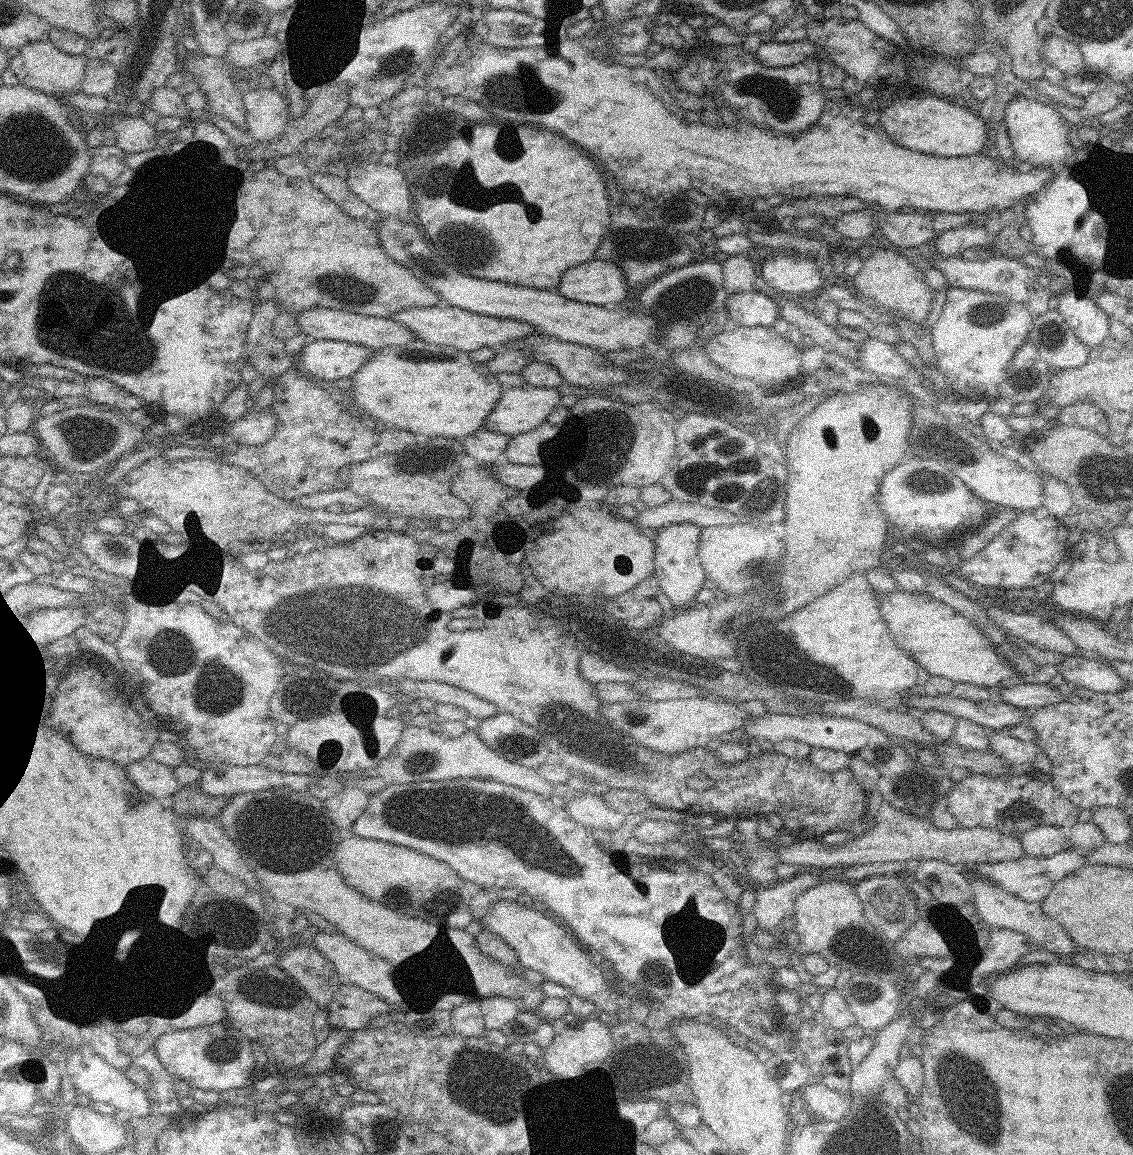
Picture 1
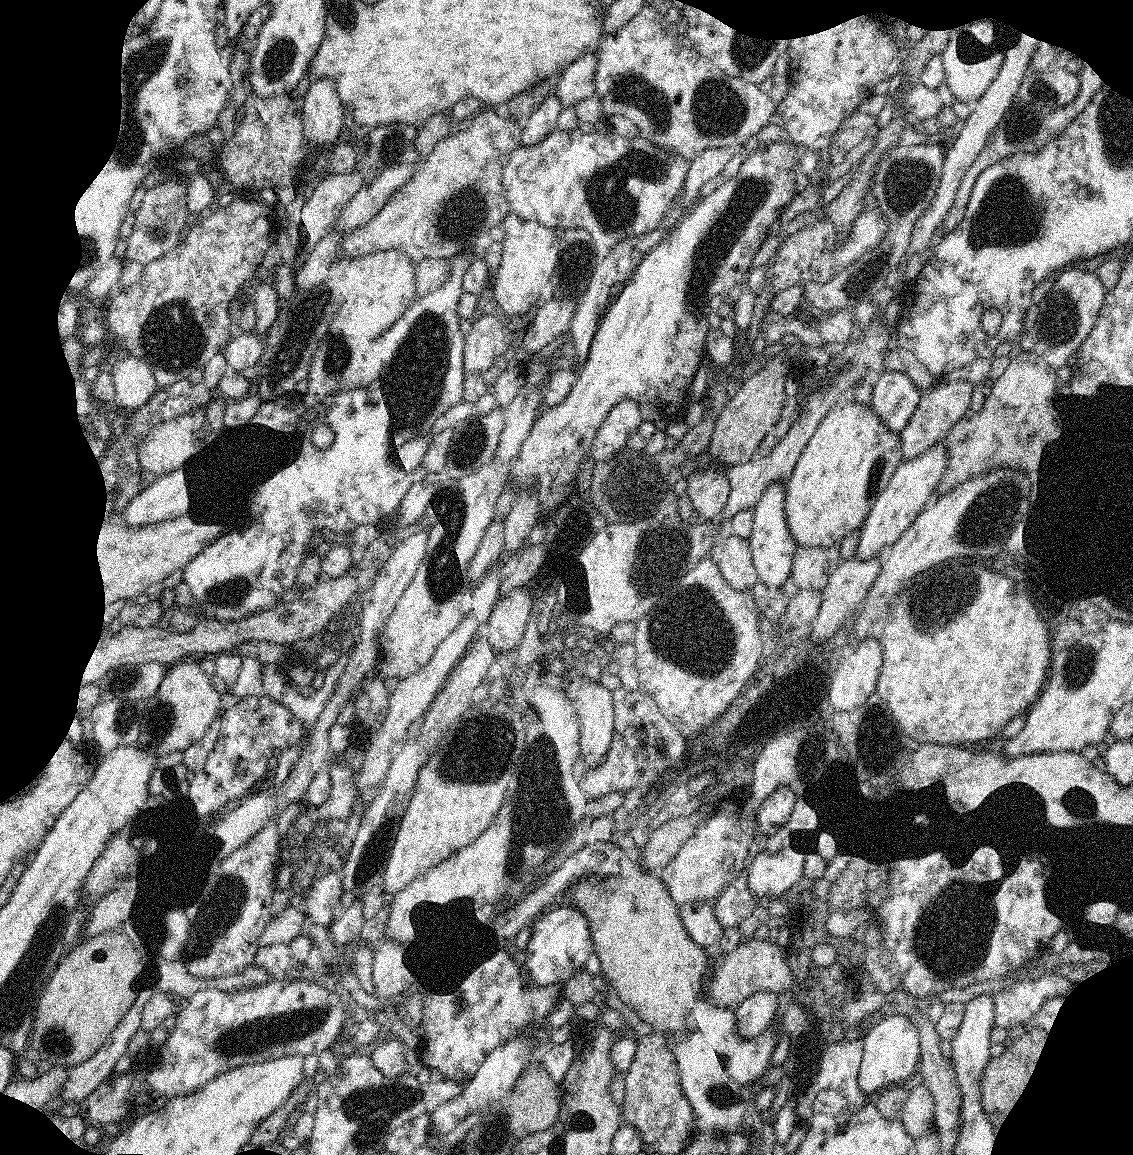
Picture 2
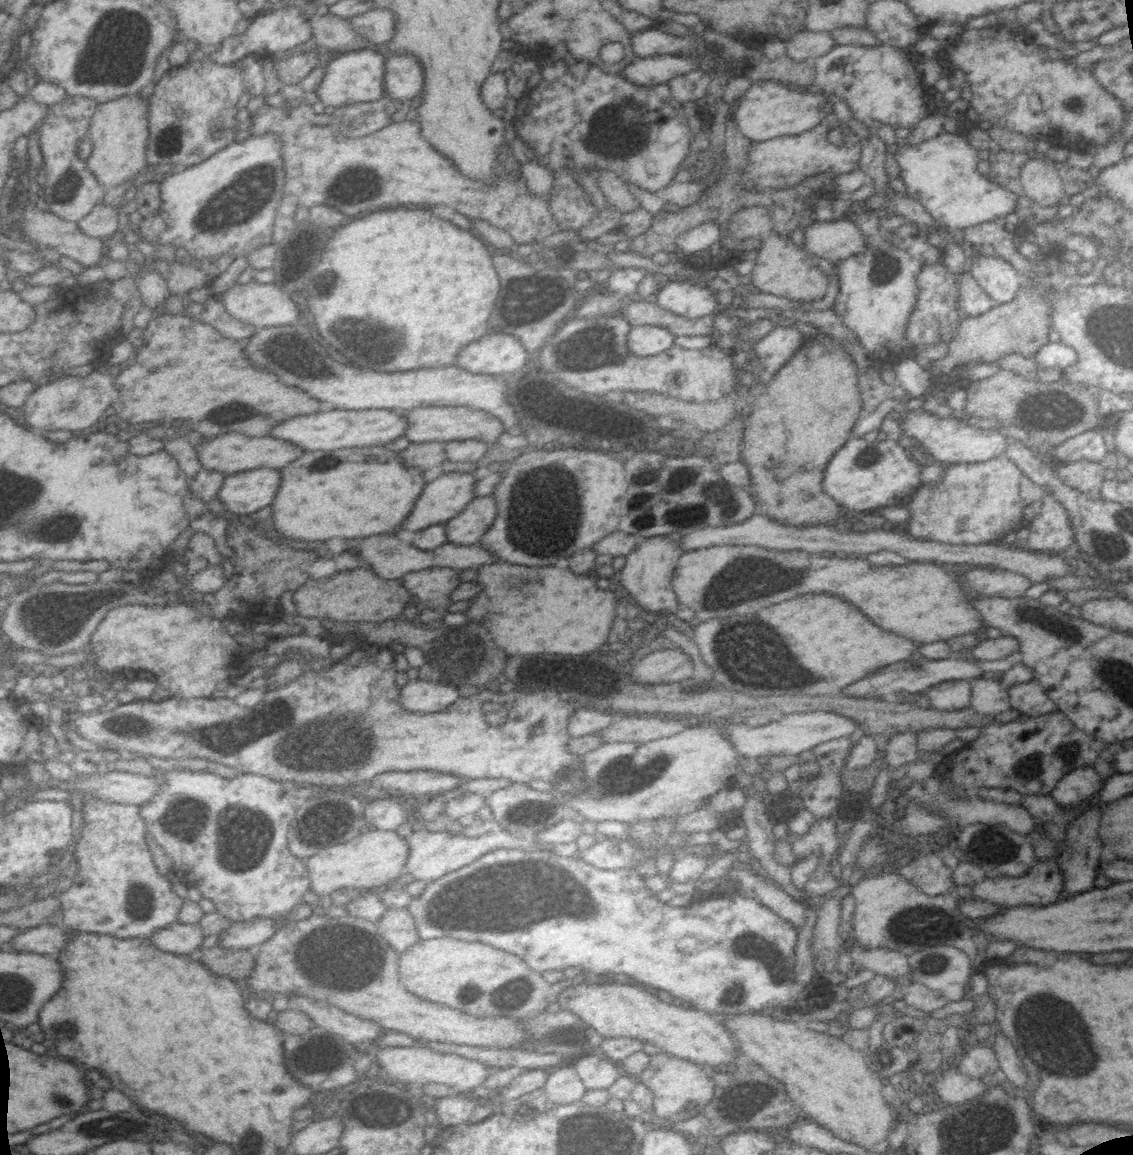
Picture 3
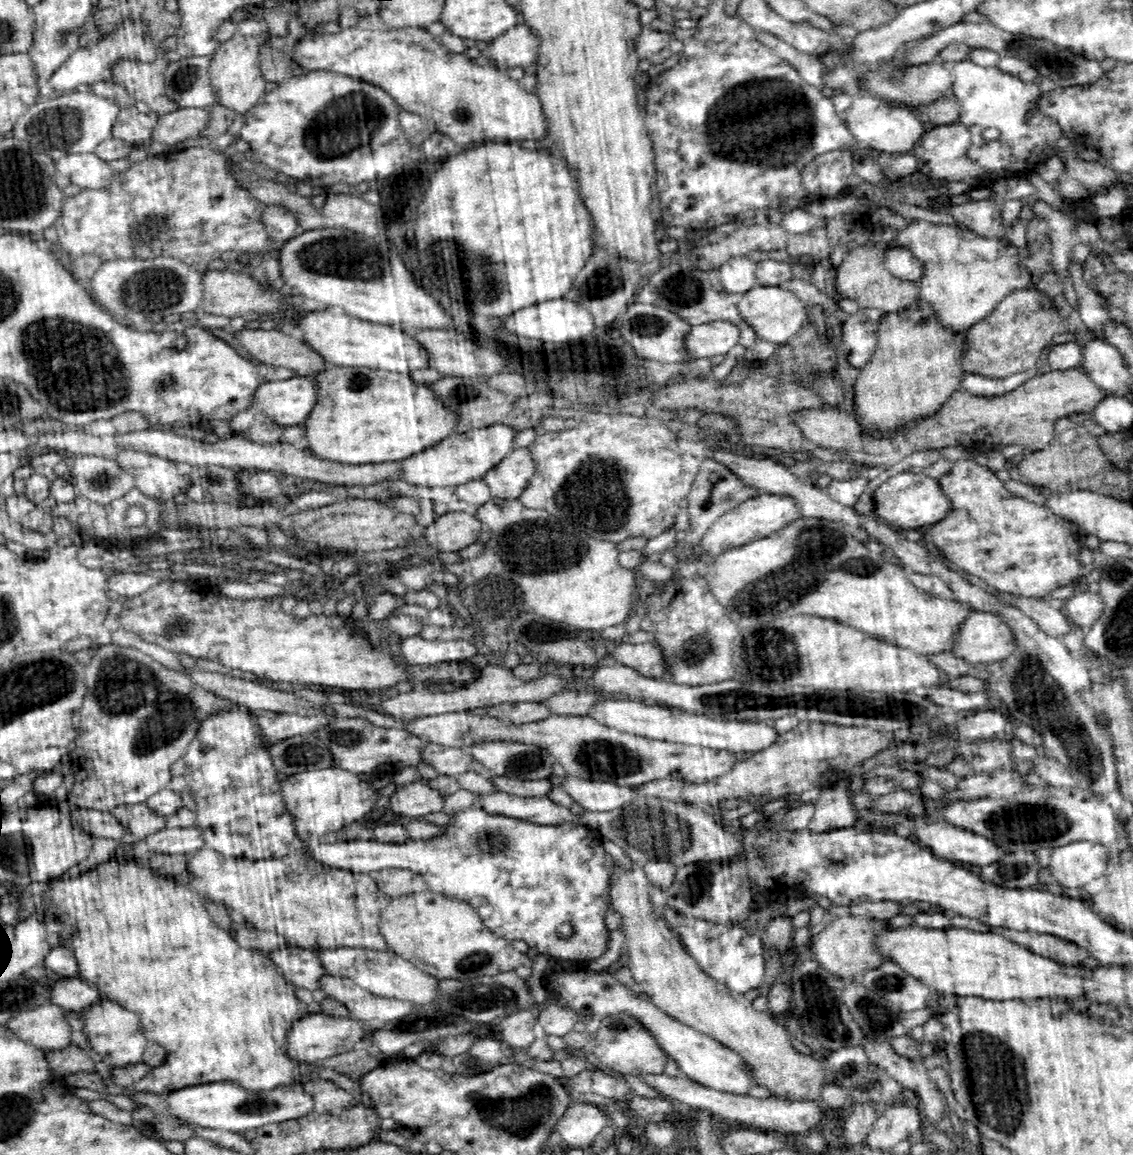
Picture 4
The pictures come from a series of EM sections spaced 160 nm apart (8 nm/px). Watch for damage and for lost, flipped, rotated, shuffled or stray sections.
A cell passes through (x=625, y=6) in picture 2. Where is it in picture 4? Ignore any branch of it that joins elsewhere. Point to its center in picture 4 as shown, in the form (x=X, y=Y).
(x=100, y=824)

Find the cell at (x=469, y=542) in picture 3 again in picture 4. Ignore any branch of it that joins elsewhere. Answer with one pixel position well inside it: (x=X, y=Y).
(x=509, y=481)

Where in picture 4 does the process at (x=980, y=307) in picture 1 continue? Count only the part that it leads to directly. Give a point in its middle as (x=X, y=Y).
(x=966, y=276)

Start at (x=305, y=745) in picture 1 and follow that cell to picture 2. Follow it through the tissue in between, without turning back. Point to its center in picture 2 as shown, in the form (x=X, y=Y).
(x=528, y=254)

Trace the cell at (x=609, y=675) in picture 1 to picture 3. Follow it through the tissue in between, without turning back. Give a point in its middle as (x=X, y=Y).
(x=584, y=722)

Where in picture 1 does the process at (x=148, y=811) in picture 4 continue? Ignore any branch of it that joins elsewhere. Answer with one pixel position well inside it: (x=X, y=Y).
(x=156, y=780)

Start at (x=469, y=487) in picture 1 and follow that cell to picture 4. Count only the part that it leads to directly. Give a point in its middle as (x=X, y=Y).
(x=454, y=532)

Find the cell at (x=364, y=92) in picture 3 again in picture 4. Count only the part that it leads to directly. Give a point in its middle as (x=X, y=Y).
(x=474, y=15)

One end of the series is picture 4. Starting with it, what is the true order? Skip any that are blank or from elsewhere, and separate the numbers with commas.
4, 2, 3, 1

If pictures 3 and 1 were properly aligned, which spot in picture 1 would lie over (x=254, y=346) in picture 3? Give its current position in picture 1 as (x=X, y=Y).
(x=351, y=219)

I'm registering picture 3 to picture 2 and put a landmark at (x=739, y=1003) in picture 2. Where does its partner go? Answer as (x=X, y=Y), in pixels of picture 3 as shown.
(x=808, y=264)

